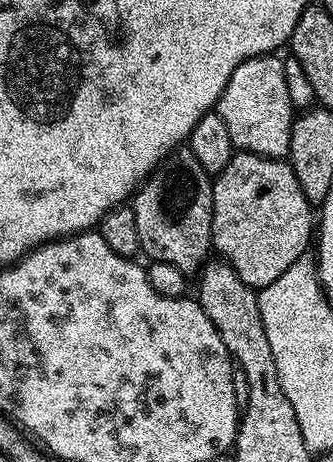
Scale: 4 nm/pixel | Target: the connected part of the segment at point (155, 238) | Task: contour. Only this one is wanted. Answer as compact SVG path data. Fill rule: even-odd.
M183 145L170 152L149 175L146 176L145 183L134 192L132 196L132 206L134 208L134 220L136 221L136 229L140 233L140 245L145 254L150 254L149 257L153 262L168 261L168 265L176 265L176 269L187 273L197 272L211 258L212 244L210 238L212 237L212 201L214 200L214 185L212 177L204 169L204 165L200 165L200 161L196 161L196 153L190 151L189 146Z

